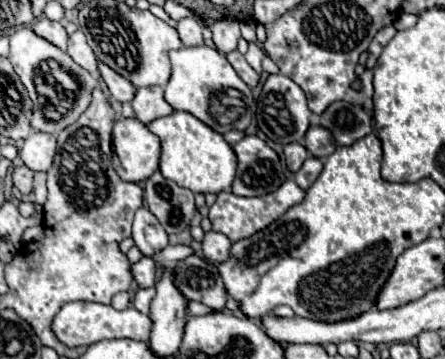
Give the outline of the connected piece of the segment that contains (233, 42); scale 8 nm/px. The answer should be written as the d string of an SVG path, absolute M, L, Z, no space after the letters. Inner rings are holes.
M221 18L211 26L213 32L213 42L215 48L221 54L229 54L233 50L237 50L237 40L241 38L239 32L239 22L235 18Z

